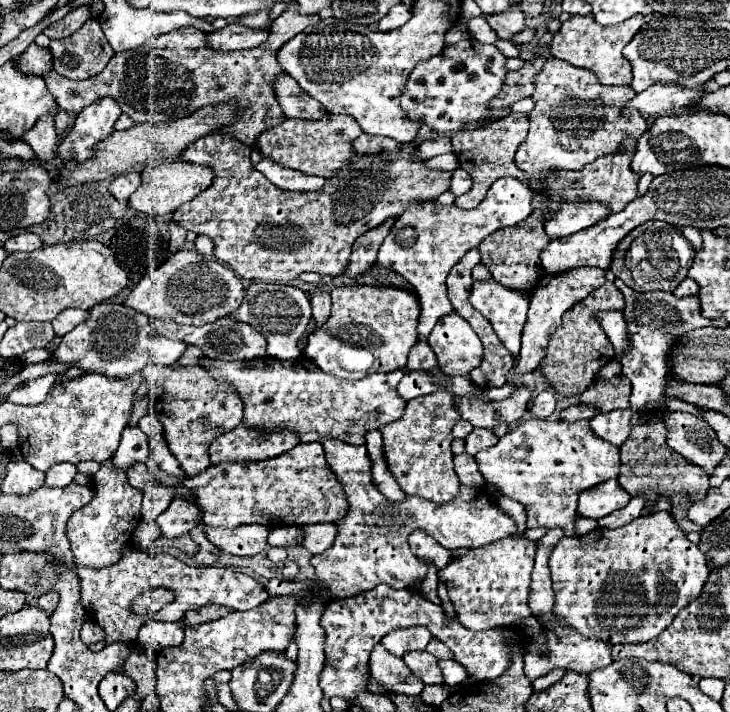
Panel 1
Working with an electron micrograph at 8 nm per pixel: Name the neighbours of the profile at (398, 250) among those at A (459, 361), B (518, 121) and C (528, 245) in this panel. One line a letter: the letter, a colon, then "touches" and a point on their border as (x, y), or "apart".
A: touches (437, 322)
B: touches (490, 187)
C: touches (510, 225)

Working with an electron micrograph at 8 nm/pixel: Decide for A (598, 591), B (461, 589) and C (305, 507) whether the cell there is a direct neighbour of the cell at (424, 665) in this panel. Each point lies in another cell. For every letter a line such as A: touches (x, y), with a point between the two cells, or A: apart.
A: apart
B: apart
C: apart

